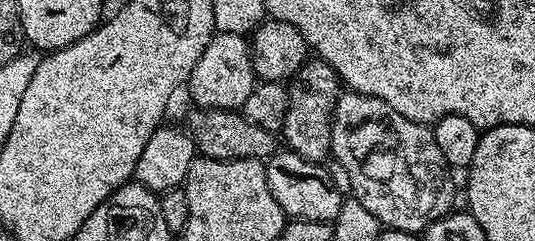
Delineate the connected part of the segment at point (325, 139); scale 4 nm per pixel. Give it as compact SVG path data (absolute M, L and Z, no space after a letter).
M310 59L288 82L289 106L280 136L292 152L303 159L325 163L333 152L333 112L343 92L342 82L335 70L320 59Z

